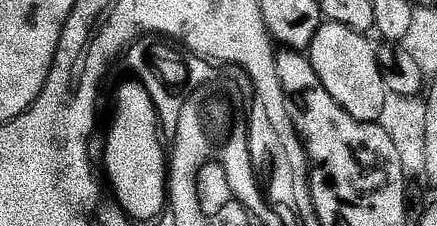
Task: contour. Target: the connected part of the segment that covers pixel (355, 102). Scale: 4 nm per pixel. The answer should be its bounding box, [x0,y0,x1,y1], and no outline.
[306,21,386,122]

